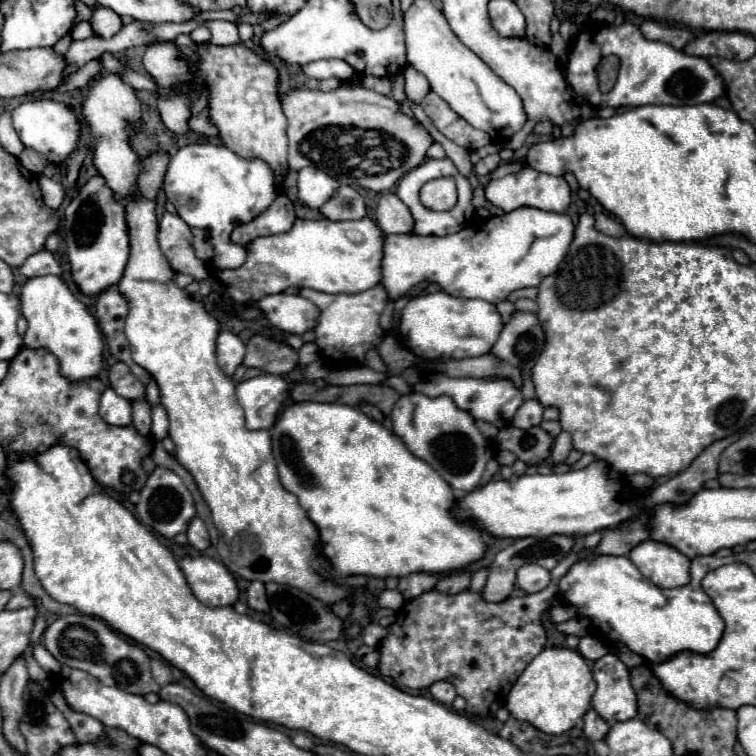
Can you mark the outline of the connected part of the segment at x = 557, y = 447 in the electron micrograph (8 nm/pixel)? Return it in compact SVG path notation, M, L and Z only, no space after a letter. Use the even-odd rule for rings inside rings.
M561 431L561 433L555 437L553 449L551 449L551 459L553 459L553 463L555 463L555 465L565 463L565 459L567 459L567 455L569 455L571 449L573 449L573 447L571 447L571 435L565 433L565 431Z

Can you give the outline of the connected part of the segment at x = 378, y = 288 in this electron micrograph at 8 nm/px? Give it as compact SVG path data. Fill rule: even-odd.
M381 283L363 293L353 293L353 295L349 295L349 293L329 295L329 293L321 293L315 289L301 289L299 293L305 299L311 299L321 311L321 315L317 319L317 327L315 327L315 337L317 337L315 343L319 345L325 359L355 361L355 359L359 359L359 351L361 351L361 359L363 359L363 355L369 347L381 343L383 329L379 327L379 315L389 301L389 295Z

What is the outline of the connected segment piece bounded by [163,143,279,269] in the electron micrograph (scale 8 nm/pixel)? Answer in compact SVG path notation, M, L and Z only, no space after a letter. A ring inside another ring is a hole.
M211 143L181 147L169 161L163 191L189 227L209 231L215 247L213 265L219 269L237 269L245 263L245 247L229 245L229 235L235 225L255 219L279 195L279 189L273 187L273 171L267 163L261 159L241 159L225 145Z

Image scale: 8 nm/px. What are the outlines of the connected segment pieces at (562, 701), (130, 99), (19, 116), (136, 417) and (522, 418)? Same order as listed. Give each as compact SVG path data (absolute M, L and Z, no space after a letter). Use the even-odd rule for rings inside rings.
M551 647L543 649L519 675L507 695L505 707L515 719L529 721L533 727L561 735L575 727L575 723L591 709L591 697L595 693L595 679L587 661L573 649Z
M103 73L97 79L93 79L89 85L89 93L85 95L85 103L83 103L83 115L95 137L93 163L99 175L105 177L107 185L115 191L117 199L133 195L135 193L133 185L139 175L139 157L129 147L129 135L131 135L129 123L139 119L141 115L141 107L135 97L135 91L127 83L123 83L121 77Z
M25 99L13 109L13 125L25 147L31 147L55 165L63 163L75 149L81 137L81 123L71 105L55 101L55 99Z
M133 401L133 427L139 435L151 435L151 405L147 401Z
M527 399L523 401L523 405L519 407L519 411L513 417L513 425L519 429L527 429L527 427L535 427L543 421L543 405L537 399Z

